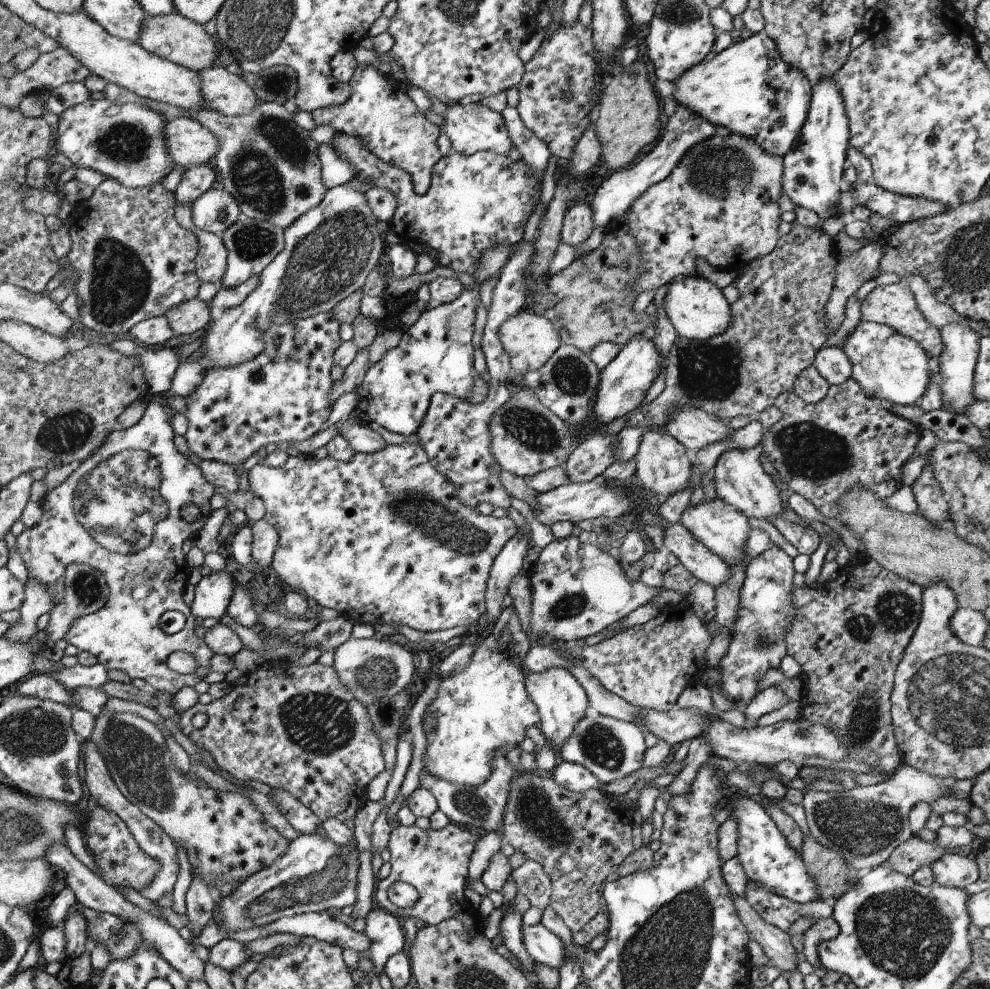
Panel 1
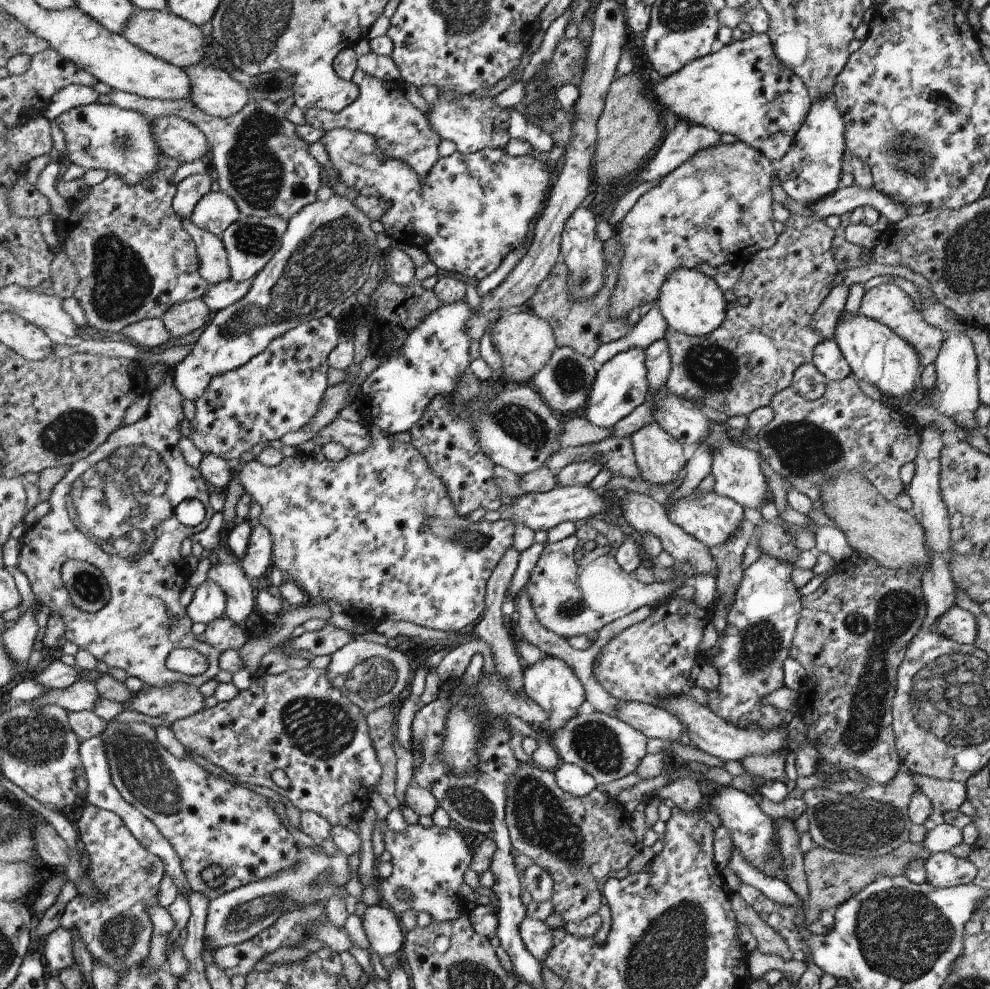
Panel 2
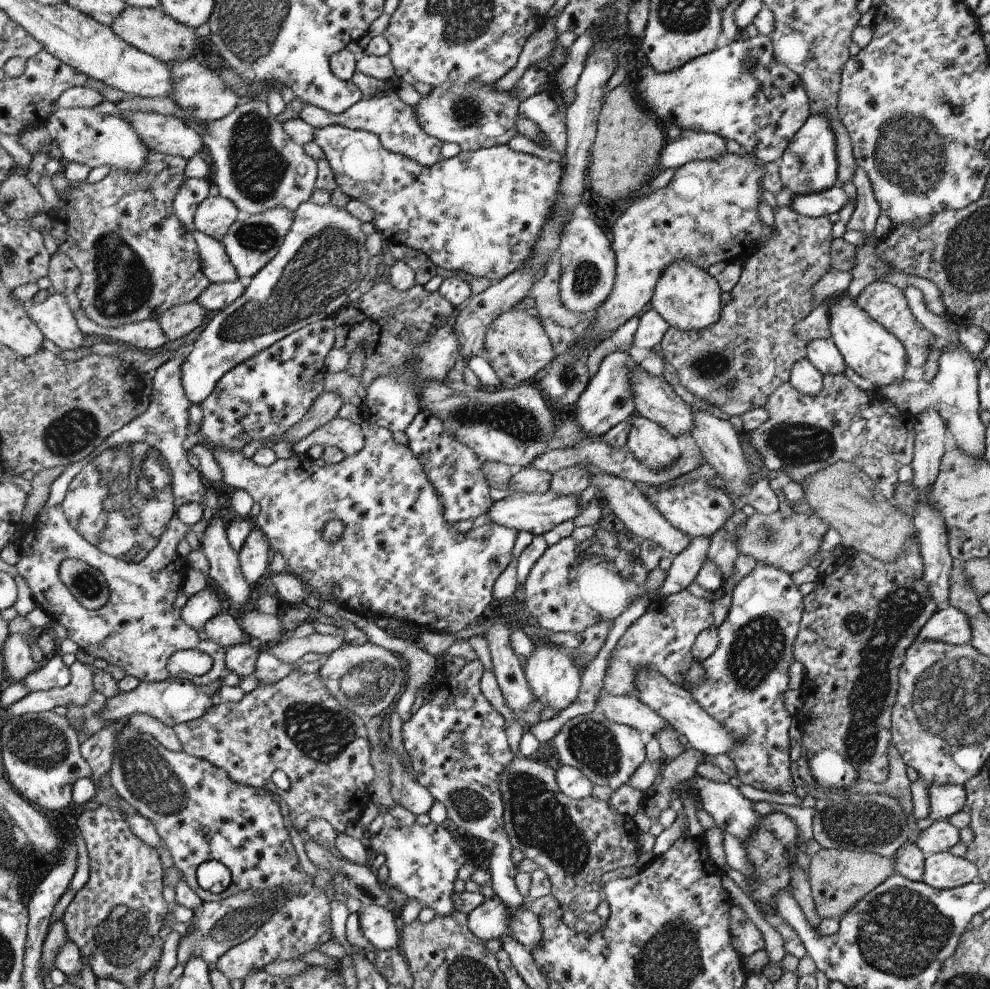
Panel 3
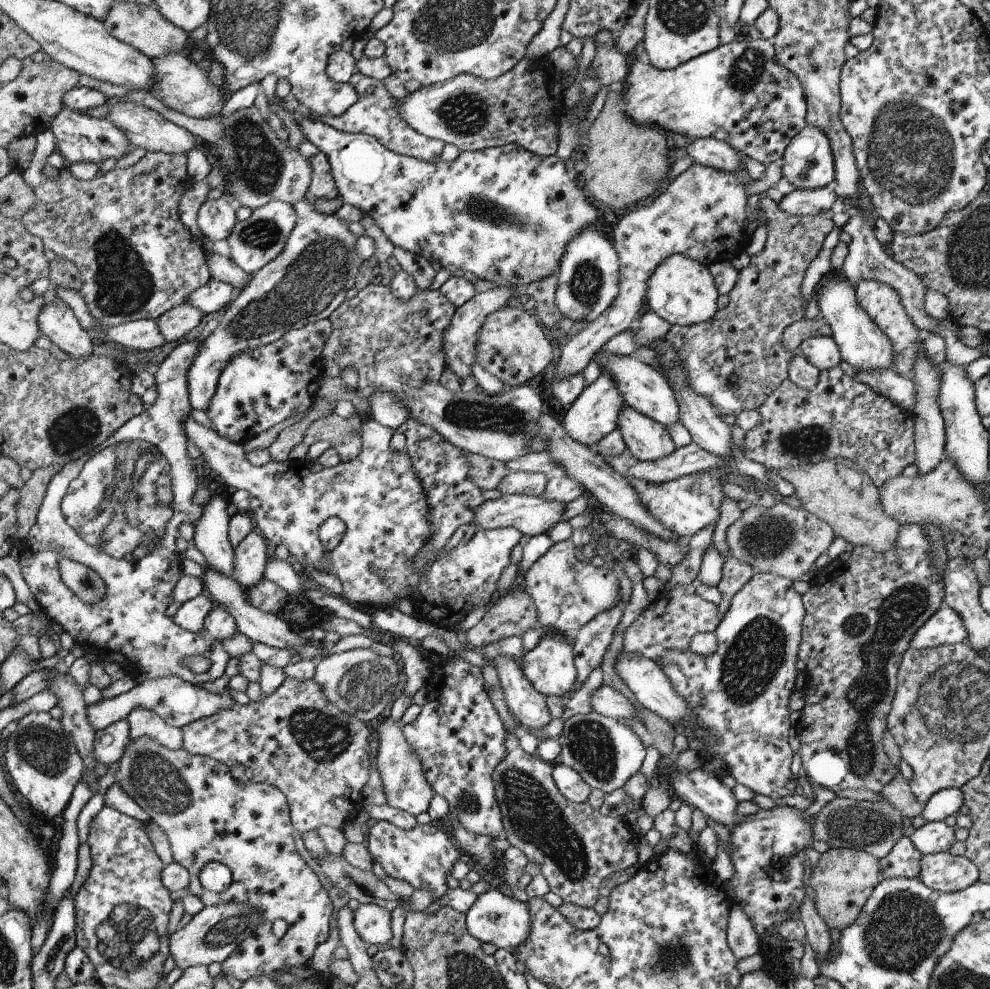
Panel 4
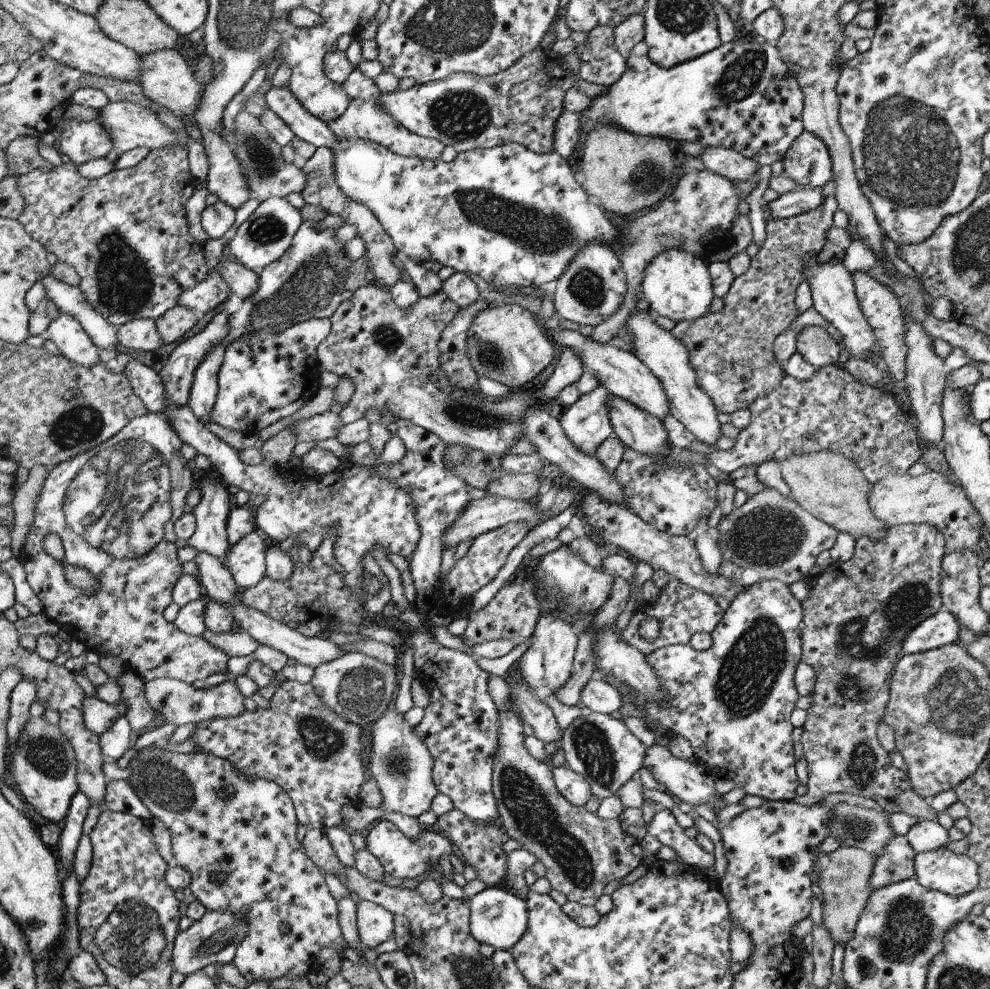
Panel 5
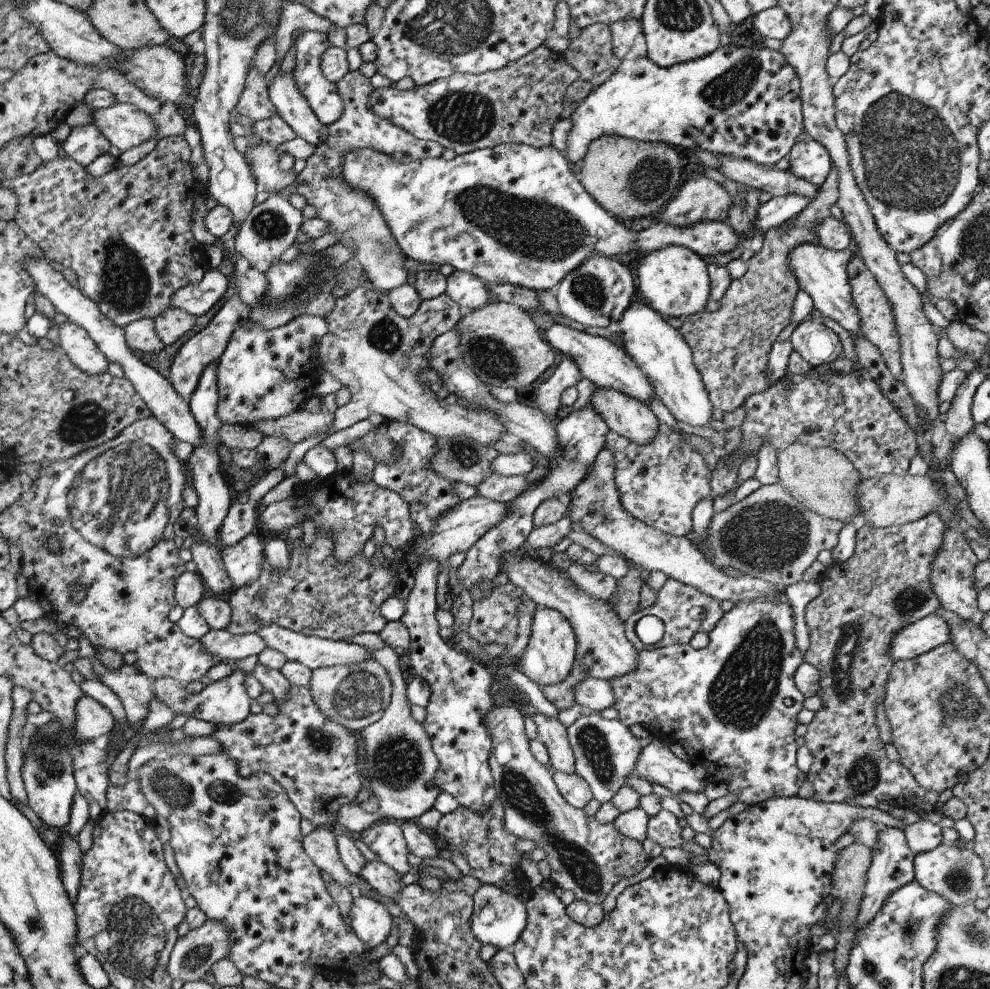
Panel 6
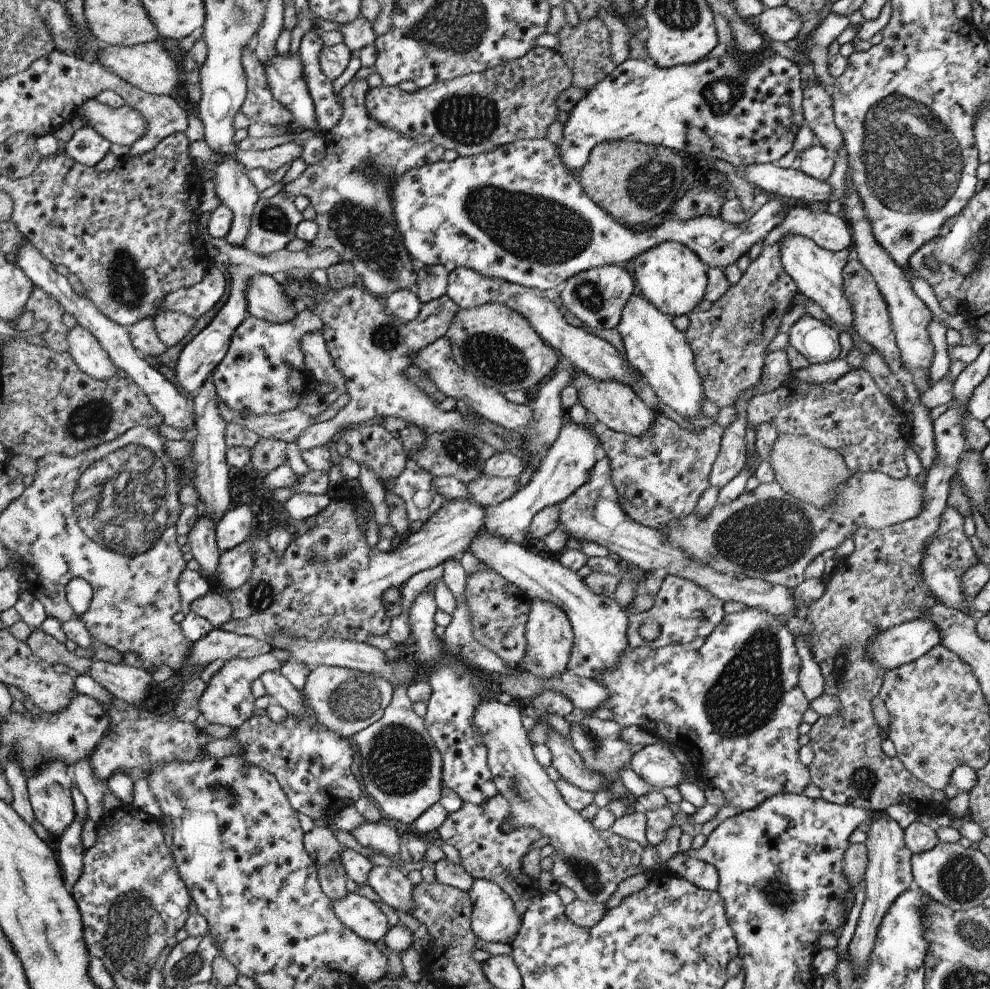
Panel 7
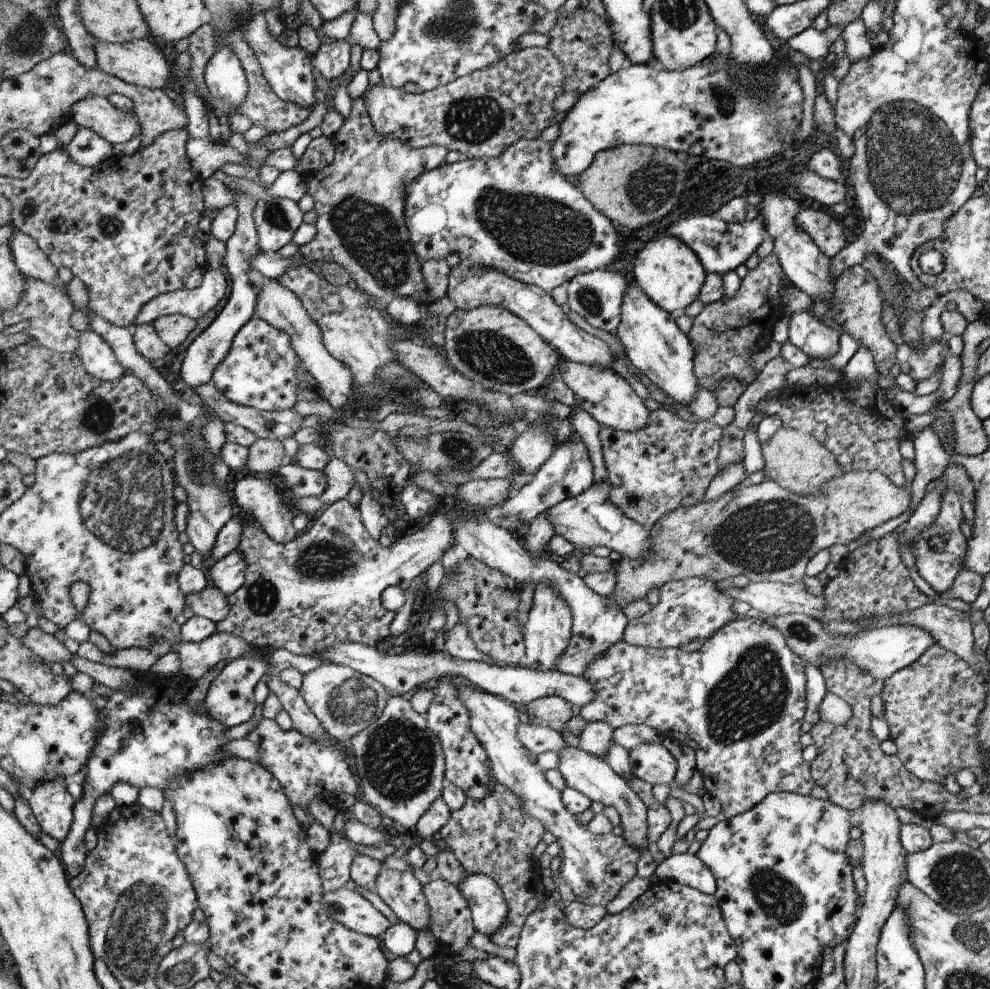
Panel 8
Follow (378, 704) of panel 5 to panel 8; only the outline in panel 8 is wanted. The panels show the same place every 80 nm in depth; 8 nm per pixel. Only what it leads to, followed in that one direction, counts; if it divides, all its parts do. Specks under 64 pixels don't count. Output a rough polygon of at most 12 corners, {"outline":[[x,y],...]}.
{"outline":[[334,663],[303,674],[299,693],[346,743],[389,701],[375,678]]}

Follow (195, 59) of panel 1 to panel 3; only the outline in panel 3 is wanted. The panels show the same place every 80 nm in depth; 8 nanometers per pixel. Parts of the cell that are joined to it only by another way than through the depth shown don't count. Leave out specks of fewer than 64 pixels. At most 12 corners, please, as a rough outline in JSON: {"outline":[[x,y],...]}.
{"outline":[[127,6],[110,28],[165,63],[192,57],[194,29],[160,6]]}

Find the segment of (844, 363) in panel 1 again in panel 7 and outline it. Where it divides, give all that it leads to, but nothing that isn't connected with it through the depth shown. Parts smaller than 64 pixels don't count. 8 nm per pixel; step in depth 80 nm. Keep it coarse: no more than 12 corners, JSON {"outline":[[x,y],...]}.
{"outline":[[806,314],[790,327],[789,344],[810,365],[841,353],[839,333]]}

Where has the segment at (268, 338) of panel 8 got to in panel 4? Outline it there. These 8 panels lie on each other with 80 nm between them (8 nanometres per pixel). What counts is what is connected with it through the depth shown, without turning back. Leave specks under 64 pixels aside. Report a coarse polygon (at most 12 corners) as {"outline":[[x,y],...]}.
{"outline":[[333,324],[236,355],[205,412],[243,445],[308,412]]}

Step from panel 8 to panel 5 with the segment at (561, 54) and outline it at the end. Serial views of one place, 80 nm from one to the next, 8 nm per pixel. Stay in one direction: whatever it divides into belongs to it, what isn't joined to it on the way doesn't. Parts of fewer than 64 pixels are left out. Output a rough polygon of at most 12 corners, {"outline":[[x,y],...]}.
{"outline":[[598,25],[575,49],[578,78],[609,87],[627,59]]}

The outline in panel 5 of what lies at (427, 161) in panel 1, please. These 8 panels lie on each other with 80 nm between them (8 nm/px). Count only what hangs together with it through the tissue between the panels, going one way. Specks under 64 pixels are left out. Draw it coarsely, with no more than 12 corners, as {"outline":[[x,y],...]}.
{"outline":[[358,68],[341,84],[349,105],[327,122],[341,140],[403,157],[440,158],[445,144],[404,128],[379,106]]}

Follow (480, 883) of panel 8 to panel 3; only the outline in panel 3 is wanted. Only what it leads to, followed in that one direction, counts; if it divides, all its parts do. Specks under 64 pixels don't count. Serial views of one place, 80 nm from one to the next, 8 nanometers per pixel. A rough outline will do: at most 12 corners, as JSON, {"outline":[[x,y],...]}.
{"outline":[[496,895],[467,917],[483,941],[512,937],[532,950],[541,939],[538,915],[509,913]]}

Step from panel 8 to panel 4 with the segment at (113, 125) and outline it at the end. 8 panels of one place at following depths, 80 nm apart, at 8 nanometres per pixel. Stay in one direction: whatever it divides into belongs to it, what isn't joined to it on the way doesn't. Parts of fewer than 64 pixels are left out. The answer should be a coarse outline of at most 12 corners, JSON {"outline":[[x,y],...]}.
{"outline":[[143,104],[107,107],[111,120],[147,151],[186,153],[196,136]]}

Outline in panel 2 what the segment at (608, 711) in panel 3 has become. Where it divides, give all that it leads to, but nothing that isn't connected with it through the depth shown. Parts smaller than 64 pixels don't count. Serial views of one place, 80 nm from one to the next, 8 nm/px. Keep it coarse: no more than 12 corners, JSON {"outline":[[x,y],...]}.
{"outline":[[618,701],[615,716],[648,738],[678,741],[686,729],[667,710]]}

